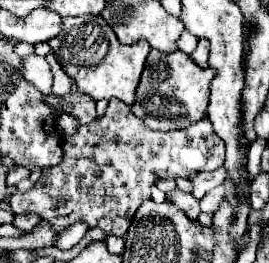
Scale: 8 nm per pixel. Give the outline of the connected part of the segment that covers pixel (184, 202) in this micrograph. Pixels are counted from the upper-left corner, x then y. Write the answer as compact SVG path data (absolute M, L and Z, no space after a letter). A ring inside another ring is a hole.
M175 188L175 192L169 194L167 198L169 198L179 210L183 210L191 220L195 220L195 218L201 214L199 202L193 198L193 194L185 194L185 192L181 192L181 190Z

